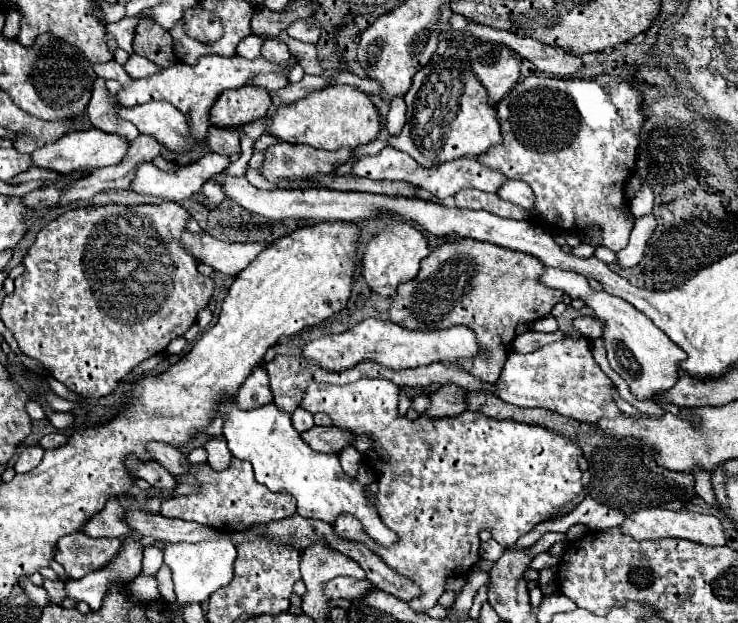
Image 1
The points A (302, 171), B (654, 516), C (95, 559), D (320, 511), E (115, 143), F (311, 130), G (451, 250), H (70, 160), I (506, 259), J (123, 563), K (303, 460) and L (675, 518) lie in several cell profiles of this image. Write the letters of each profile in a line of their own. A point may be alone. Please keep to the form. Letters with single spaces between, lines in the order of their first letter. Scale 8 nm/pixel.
A
B L
C
D K
E H
F
G I
J

